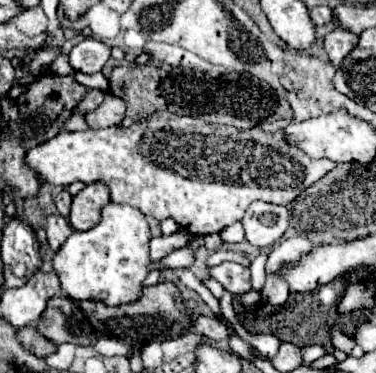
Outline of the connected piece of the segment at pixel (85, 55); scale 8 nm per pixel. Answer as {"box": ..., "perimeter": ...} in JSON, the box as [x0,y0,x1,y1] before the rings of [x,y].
{"box":[68,38,112,74],"perimeter":[[[84,38],[80,44],[76,44],[68,52],[68,58],[74,70],[84,72],[84,74],[96,74],[110,60],[110,50],[112,48],[100,40]]]}

